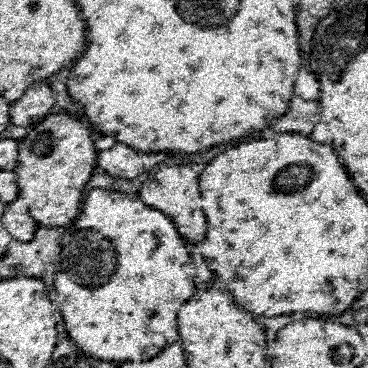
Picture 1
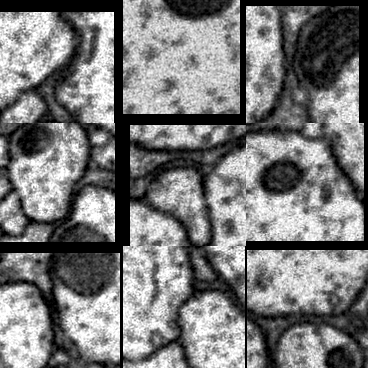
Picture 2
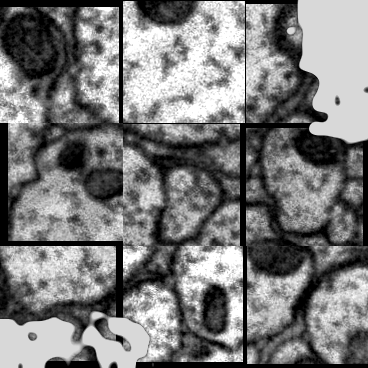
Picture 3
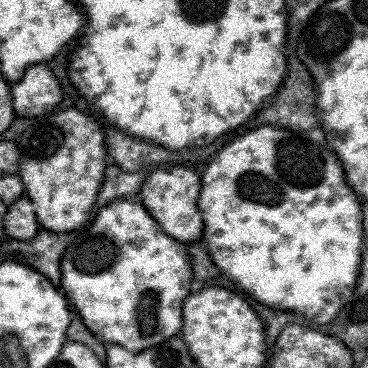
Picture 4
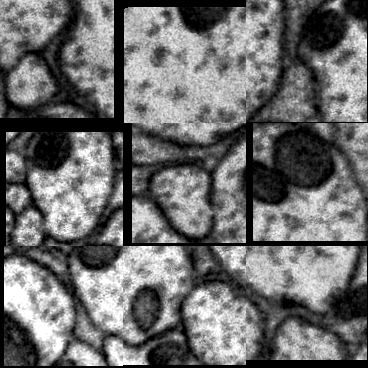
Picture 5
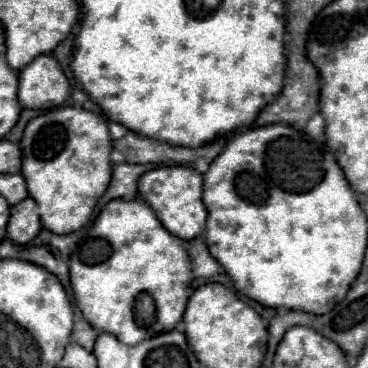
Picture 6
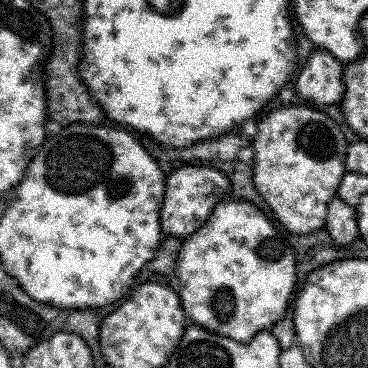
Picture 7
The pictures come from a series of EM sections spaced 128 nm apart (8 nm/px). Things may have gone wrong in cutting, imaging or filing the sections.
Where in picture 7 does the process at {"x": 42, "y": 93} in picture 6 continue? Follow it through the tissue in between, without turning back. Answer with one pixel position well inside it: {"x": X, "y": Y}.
{"x": 320, "y": 82}

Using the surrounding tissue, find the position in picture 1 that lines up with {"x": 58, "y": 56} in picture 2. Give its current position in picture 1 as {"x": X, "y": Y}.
{"x": 67, "y": 45}

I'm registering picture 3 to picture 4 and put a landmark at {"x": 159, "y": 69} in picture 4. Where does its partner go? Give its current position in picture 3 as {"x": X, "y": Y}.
{"x": 208, "y": 69}

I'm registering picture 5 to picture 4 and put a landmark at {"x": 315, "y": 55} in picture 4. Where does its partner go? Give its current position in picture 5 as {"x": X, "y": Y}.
{"x": 313, "y": 54}

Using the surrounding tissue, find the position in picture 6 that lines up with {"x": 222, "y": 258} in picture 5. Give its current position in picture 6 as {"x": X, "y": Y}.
{"x": 222, "y": 262}

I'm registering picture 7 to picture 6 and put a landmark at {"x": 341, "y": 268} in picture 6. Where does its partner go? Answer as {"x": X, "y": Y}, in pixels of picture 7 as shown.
{"x": 26, "y": 268}

